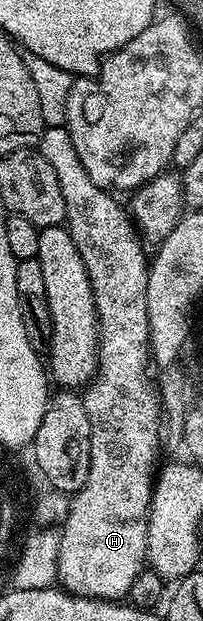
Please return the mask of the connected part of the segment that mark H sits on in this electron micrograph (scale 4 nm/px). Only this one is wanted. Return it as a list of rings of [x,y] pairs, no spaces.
[[[64,127],[43,128],[42,137],[39,139],[37,152],[41,153],[43,159],[56,171],[56,179],[60,179],[60,195],[64,195],[64,207],[66,208],[66,220],[64,222],[66,230],[72,235],[72,243],[76,245],[80,259],[84,261],[88,279],[92,287],[92,295],[96,305],[96,315],[98,316],[98,370],[90,384],[85,386],[81,394],[84,407],[88,411],[88,423],[90,424],[90,466],[88,467],[88,477],[84,479],[84,487],[80,487],[78,492],[69,498],[69,509],[65,520],[61,522],[60,532],[58,533],[58,572],[56,581],[61,588],[68,593],[75,593],[77,597],[91,597],[97,601],[117,601],[121,602],[127,596],[132,587],[132,579],[140,575],[146,560],[146,515],[150,511],[150,497],[154,493],[154,483],[156,480],[156,465],[154,460],[160,452],[160,434],[162,432],[162,406],[159,394],[155,386],[150,386],[150,377],[146,374],[146,368],[151,368],[152,358],[150,356],[150,336],[148,335],[148,303],[146,302],[146,284],[148,283],[148,253],[142,250],[143,240],[132,220],[131,214],[125,208],[118,206],[119,198],[111,195],[107,190],[96,187],[92,179],[88,179],[88,173],[80,163],[76,155],[76,149],[72,147],[72,139]]]

